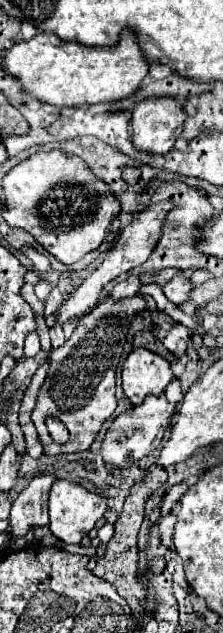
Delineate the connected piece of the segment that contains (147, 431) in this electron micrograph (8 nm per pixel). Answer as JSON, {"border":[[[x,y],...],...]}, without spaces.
{"border":[[[161,394],[159,398],[151,396],[151,398],[145,398],[145,402],[141,406],[135,406],[123,414],[119,414],[107,434],[105,434],[105,440],[101,444],[101,456],[107,464],[115,464],[115,466],[127,466],[129,460],[139,460],[151,452],[157,450],[157,444],[161,442],[163,438],[163,432],[165,428],[169,426],[169,420],[171,416],[175,414],[175,404],[167,402],[165,394]]]}

